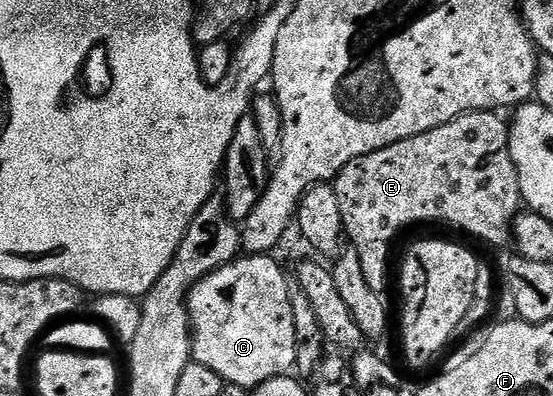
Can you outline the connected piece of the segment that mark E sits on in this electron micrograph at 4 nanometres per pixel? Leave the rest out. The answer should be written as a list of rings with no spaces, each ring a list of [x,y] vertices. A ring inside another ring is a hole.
[[[496,110],[492,111],[468,111],[465,115],[455,117],[427,133],[419,133],[415,137],[407,137],[403,141],[395,141],[395,145],[387,145],[375,153],[367,153],[355,161],[351,161],[332,180],[331,186],[335,189],[335,197],[339,197],[339,213],[343,213],[343,225],[345,235],[351,242],[352,250],[359,253],[359,261],[363,265],[363,277],[367,277],[367,285],[377,295],[384,296],[385,274],[389,271],[389,246],[393,243],[393,238],[400,233],[404,227],[409,227],[412,223],[450,223],[453,227],[458,227],[461,231],[466,231],[469,235],[474,235],[477,239],[482,239],[485,243],[509,243],[511,239],[511,228],[514,219],[518,216],[523,207],[521,197],[521,186],[517,170],[513,164],[513,158],[509,152],[509,128],[510,124],[500,119]]]

